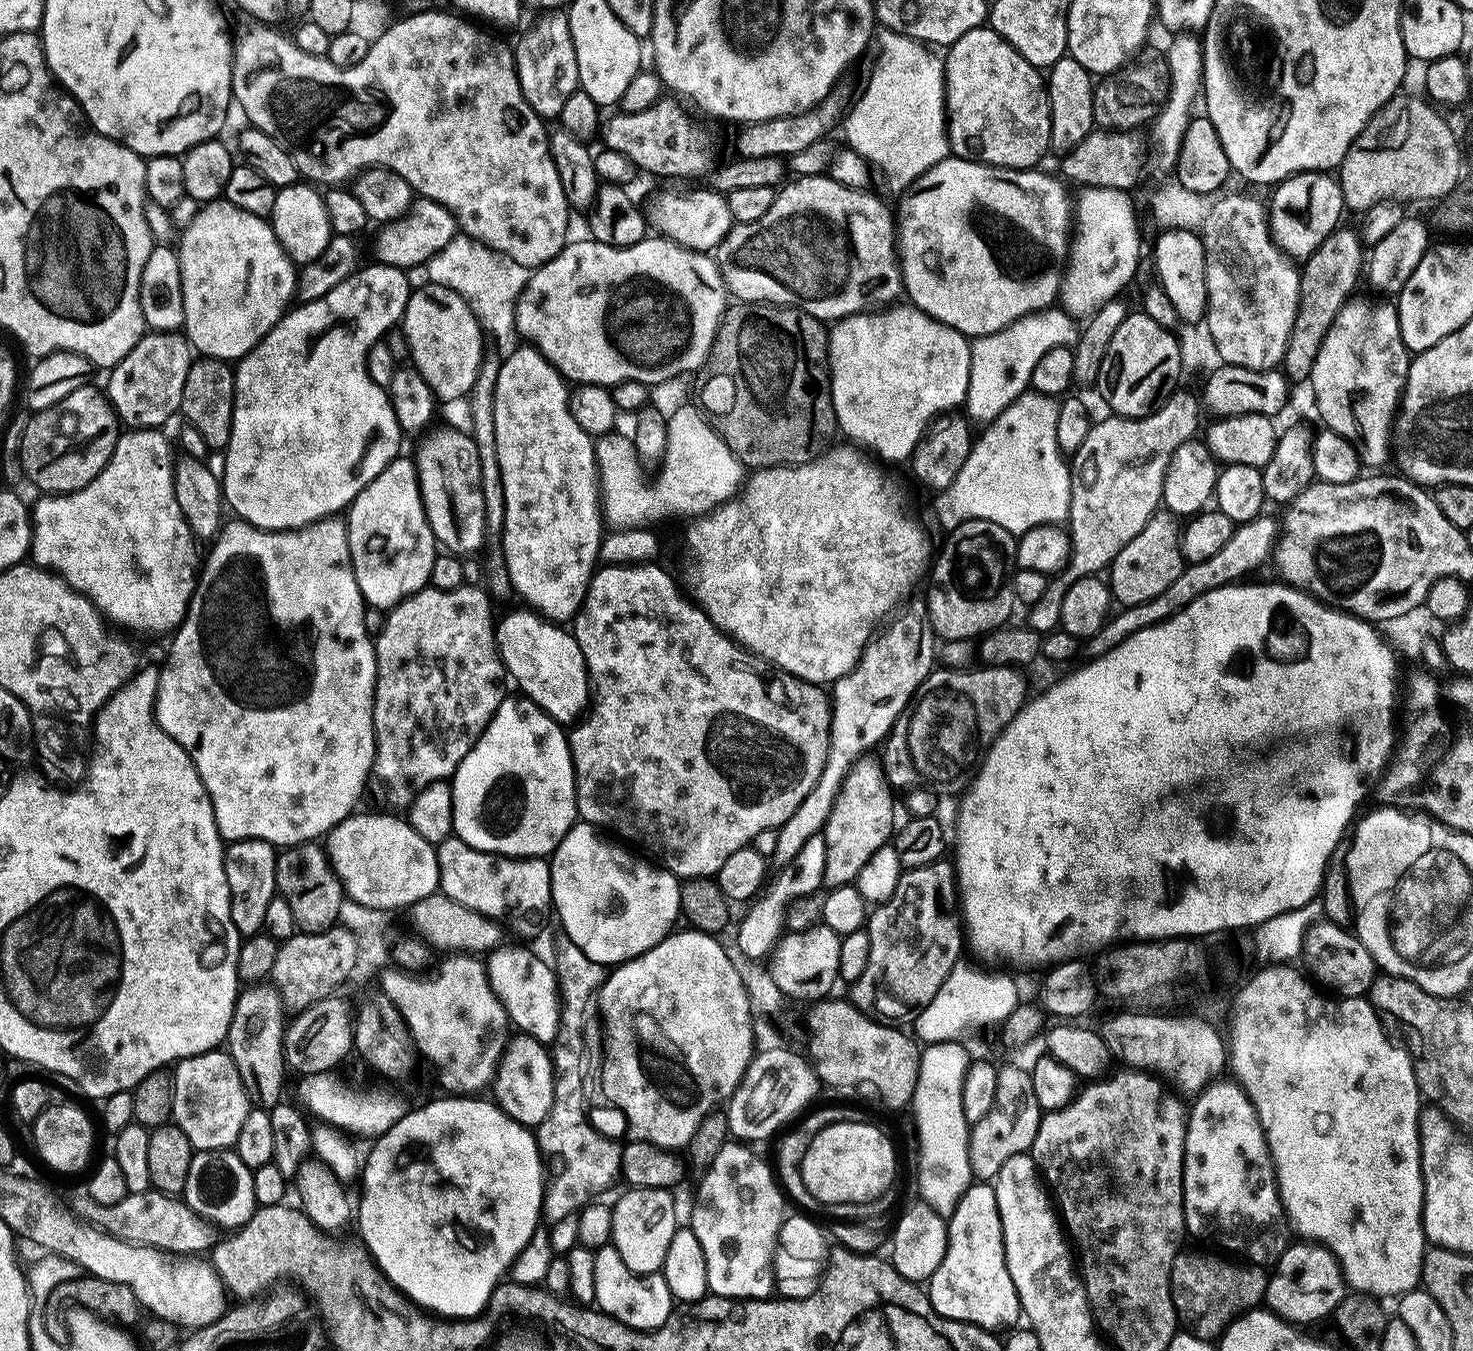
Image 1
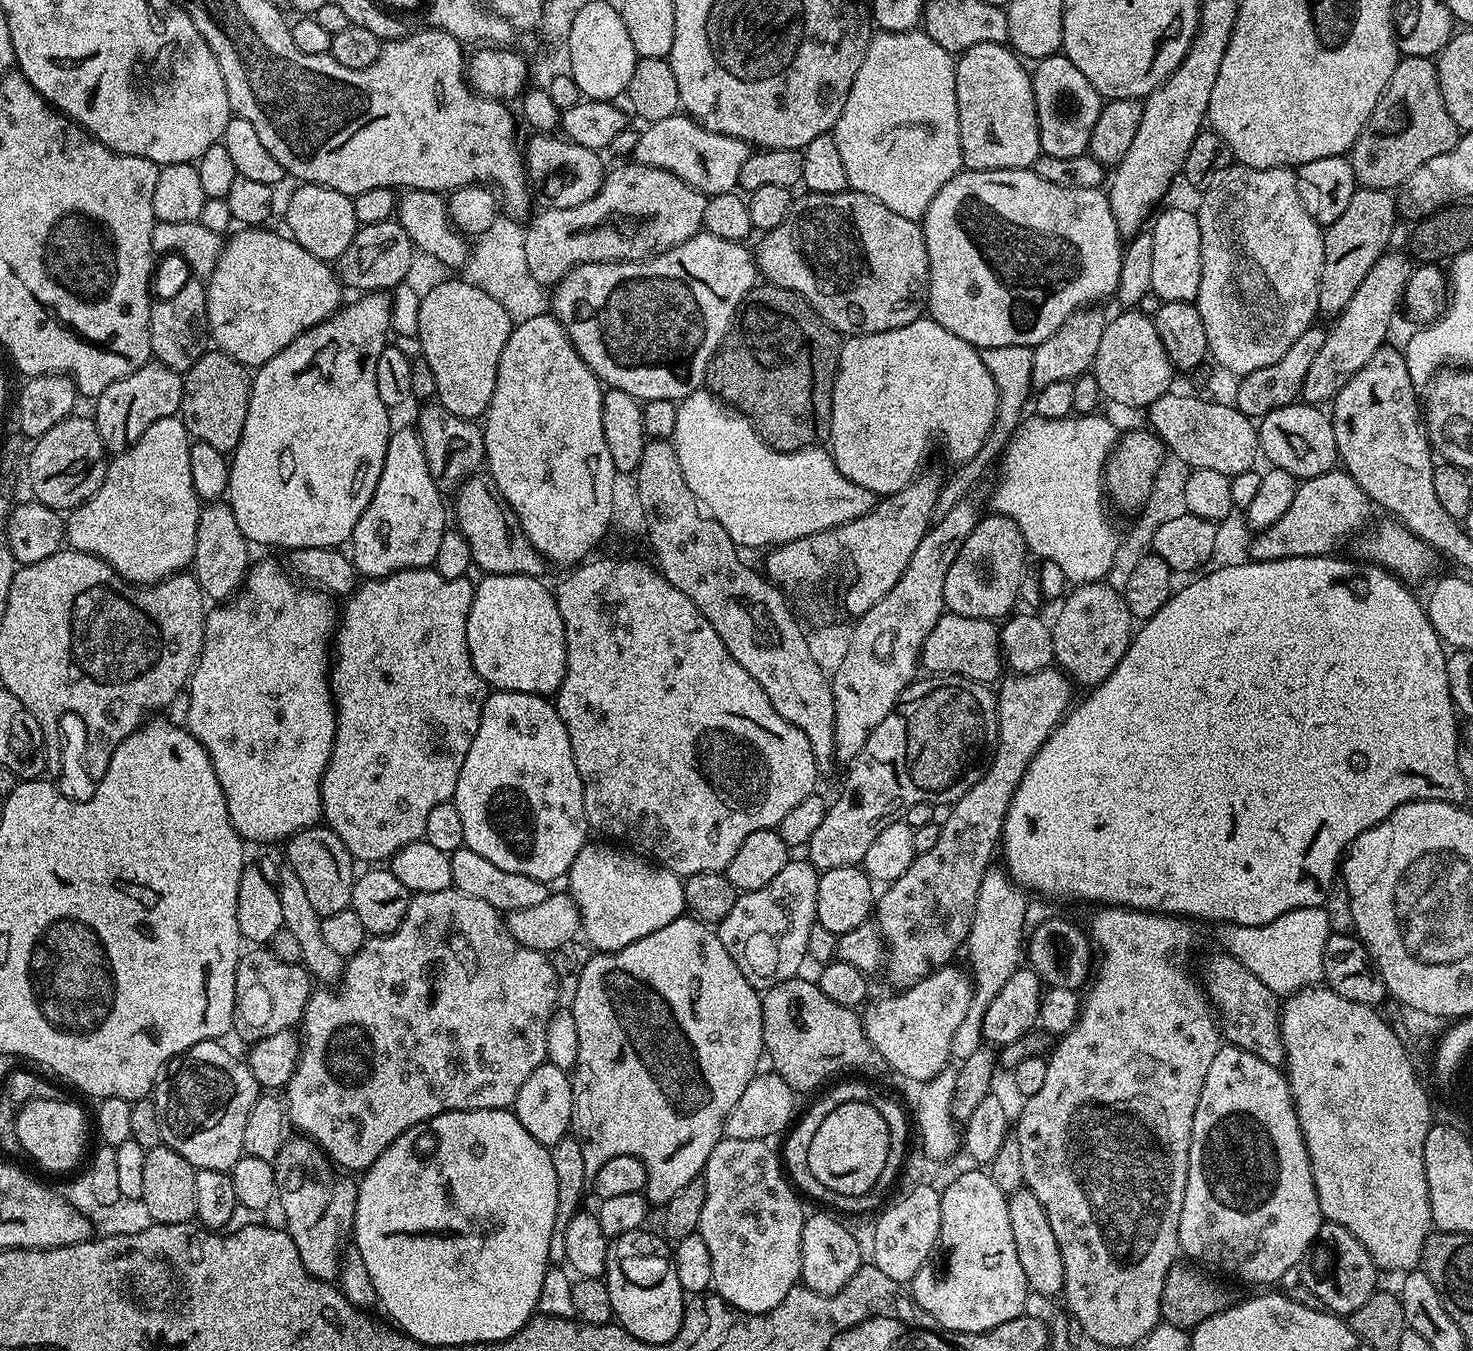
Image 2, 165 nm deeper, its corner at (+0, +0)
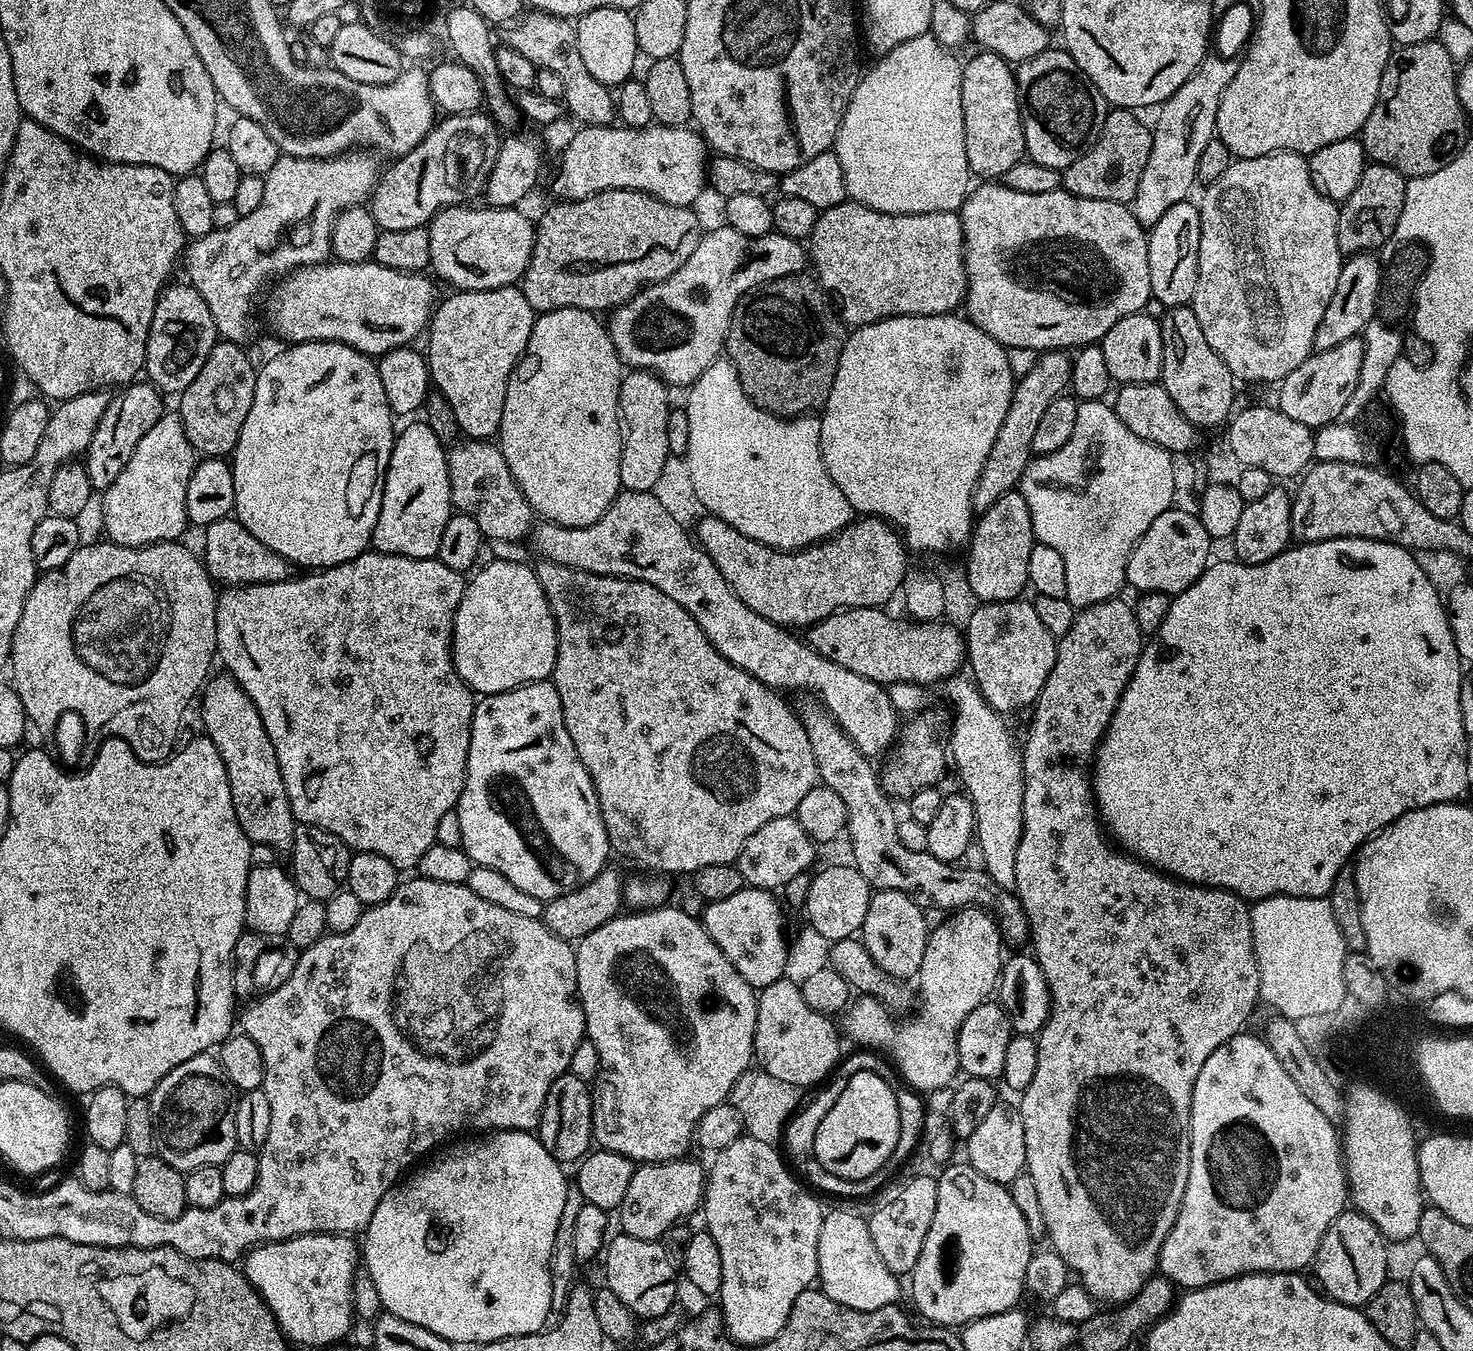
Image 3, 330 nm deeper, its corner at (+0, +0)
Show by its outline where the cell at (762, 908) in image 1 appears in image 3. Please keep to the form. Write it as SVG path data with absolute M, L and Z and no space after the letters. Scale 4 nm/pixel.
M745 886L733 897L705 903L702 923L706 934L710 934L730 959L748 985L757 990L771 982L783 979L789 949L788 936L784 934L784 914L769 889Z

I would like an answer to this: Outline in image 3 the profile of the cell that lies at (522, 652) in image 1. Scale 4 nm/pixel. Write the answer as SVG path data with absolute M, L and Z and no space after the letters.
M496 560L493 564L488 564L484 569L482 568L465 583L462 602L458 602L458 610L452 627L452 661L462 678L462 682L467 684L473 693L491 694L493 692L505 692L523 684L533 684L536 680L548 680L552 675L556 661L556 623L552 617L550 606L546 602L546 594L536 577L535 567L529 566L527 568L526 565L519 564L516 560Z

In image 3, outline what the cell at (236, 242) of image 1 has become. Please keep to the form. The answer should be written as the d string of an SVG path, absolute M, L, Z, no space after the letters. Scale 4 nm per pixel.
M339 262L308 264L305 268L296 268L293 272L289 272L287 276L283 277L283 279L267 293L267 296L269 295L268 305L264 308L264 316L268 319L269 326L284 339L284 342L305 344L307 340L333 340L334 342L342 342L346 346L358 350L363 356L379 358L383 356L385 352L411 345L413 343L412 339L414 339L419 332L421 335L421 333L427 329L432 318L432 313L438 303L436 288L432 285L431 279L433 280L433 277L424 272L403 272L402 270L394 270L390 266L382 266L375 262L365 262L363 264L342 264Z

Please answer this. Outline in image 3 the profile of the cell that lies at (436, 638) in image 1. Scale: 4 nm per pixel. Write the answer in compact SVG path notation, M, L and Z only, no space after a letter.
M369 550L358 554L358 558L350 558L350 562L342 562L333 568L312 570L307 574L300 574L297 580L289 578L282 582L274 582L273 584L228 586L216 597L216 655L219 663L222 662L228 667L225 668L227 675L233 676L237 680L242 686L244 693L252 699L254 706L260 711L266 734L270 734L270 742L274 742L274 754L278 754L278 766L282 774L282 782L286 786L286 794L290 798L290 810L294 814L296 821L302 824L309 824L310 826L318 826L322 830L334 834L352 852L382 854L382 858L387 858L389 862L394 862L394 866L401 870L407 870L407 868L415 869L419 865L422 854L426 854L426 850L430 850L430 846L436 843L438 822L441 821L447 812L455 809L464 789L464 775L466 774L468 755L470 754L470 730L472 729L476 700L474 699L472 689L462 682L462 678L452 661L452 627L454 626L456 611L458 610L458 602L462 602L465 583L465 573L450 570L450 566L446 566L442 561L435 558L431 560L406 558L398 554L386 554L385 552Z

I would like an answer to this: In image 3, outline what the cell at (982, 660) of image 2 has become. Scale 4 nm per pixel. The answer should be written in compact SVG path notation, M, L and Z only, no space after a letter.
M881 607L839 609L811 625L807 632L808 644L818 653L881 686L943 683L961 671L967 657L965 635L955 625L895 618Z

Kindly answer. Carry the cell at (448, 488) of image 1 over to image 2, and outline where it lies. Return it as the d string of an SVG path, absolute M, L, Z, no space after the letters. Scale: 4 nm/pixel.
M473 474L466 477L459 488L455 489L455 496L455 527L466 538L472 563L477 569L481 568L481 573L494 576L543 577L544 568L546 569L544 555L526 538L491 476Z

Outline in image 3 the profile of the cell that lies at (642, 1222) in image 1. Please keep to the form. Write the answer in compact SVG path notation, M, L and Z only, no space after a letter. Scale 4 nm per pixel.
M661 906L647 910L632 910L627 914L615 916L610 922L598 926L598 930L590 930L575 945L576 973L578 974L578 994L580 1005L584 1011L584 1031L586 1038L594 1042L594 1050L600 1055L600 1075L594 1081L594 1095L592 1098L592 1138L605 1152L617 1152L633 1162L640 1164L657 1164L663 1160L679 1160L685 1155L688 1143L693 1143L696 1125L706 1111L700 1108L700 1084L696 1084L696 1072L668 1072L672 1064L668 1064L668 1052L708 1052L708 1104L718 1106L729 1099L732 1087L740 1080L740 1075L754 1060L752 1039L756 1025L756 997L757 989L747 984L742 974L731 965L730 959L718 946L710 934L706 934L703 923L696 920L688 912L673 906Z

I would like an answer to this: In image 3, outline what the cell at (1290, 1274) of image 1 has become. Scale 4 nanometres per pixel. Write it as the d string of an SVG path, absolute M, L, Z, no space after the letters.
M1345 1210L1338 1218L1334 1218L1330 1230L1326 1230L1326 1234L1318 1246L1314 1261L1317 1280L1315 1283L1322 1289L1323 1295L1330 1300L1353 1306L1367 1305L1368 1300L1374 1298L1374 1294L1378 1294L1378 1290L1390 1278L1388 1247L1390 1247L1389 1241L1378 1230L1378 1226L1374 1226L1374 1222L1370 1222L1370 1218L1366 1218L1361 1212L1355 1210Z

